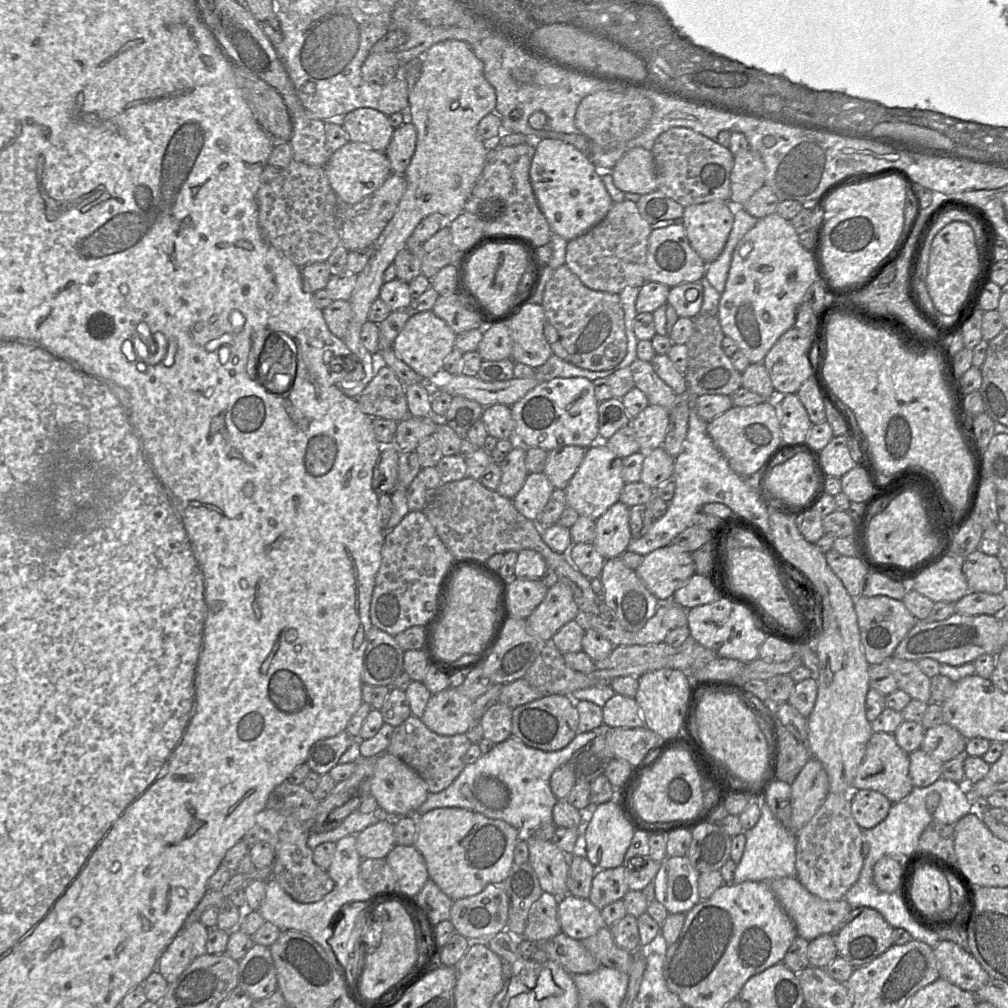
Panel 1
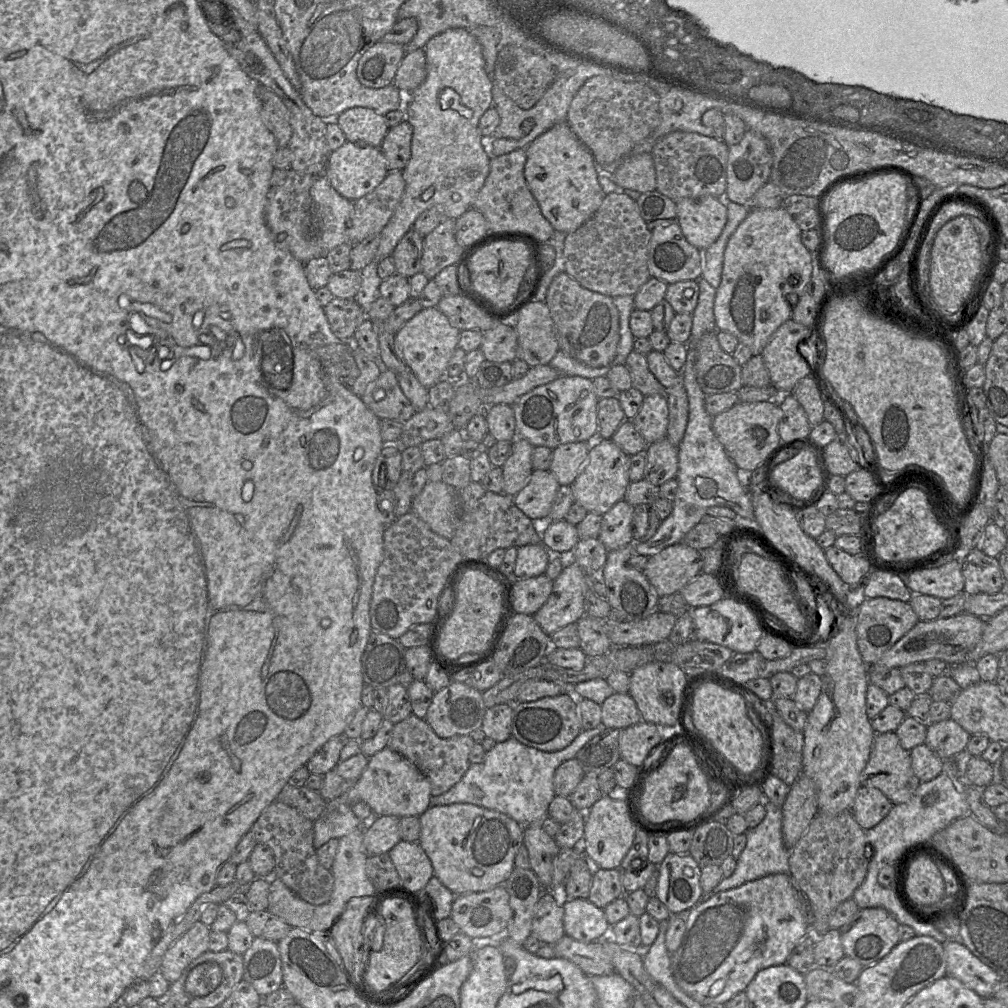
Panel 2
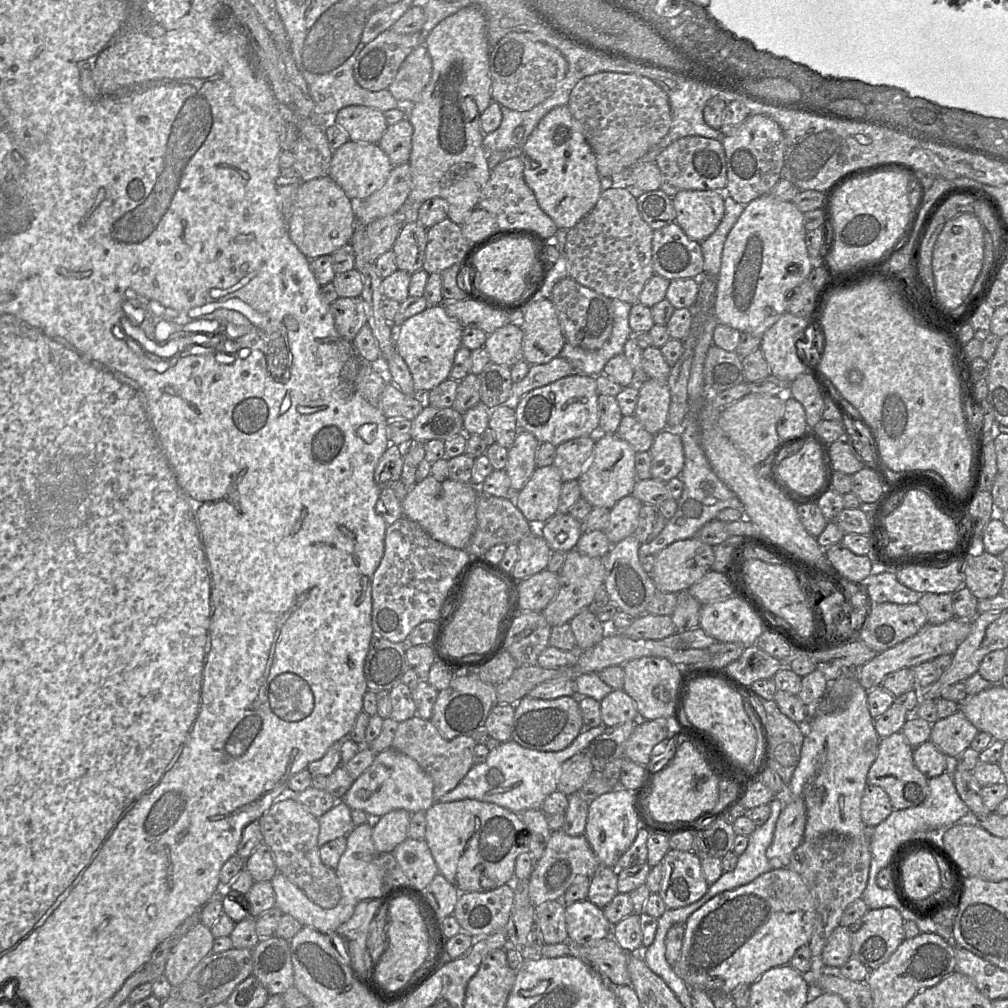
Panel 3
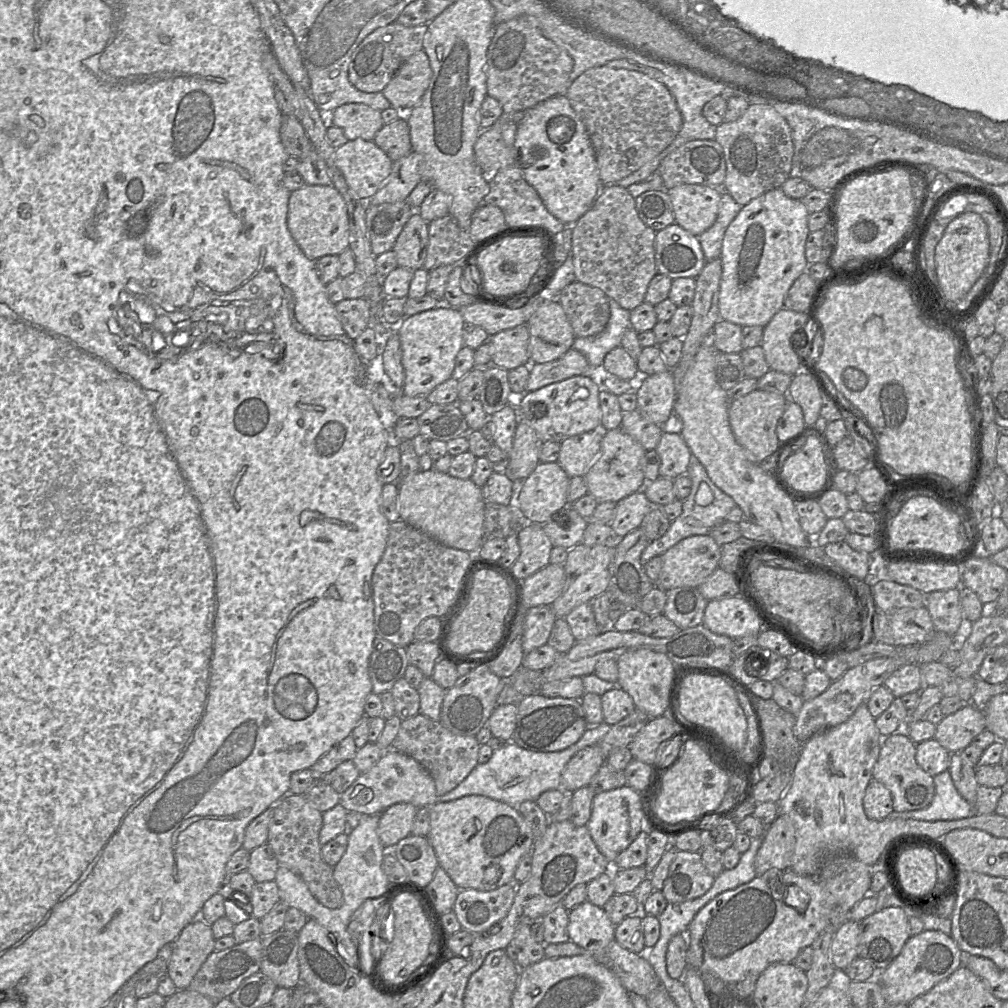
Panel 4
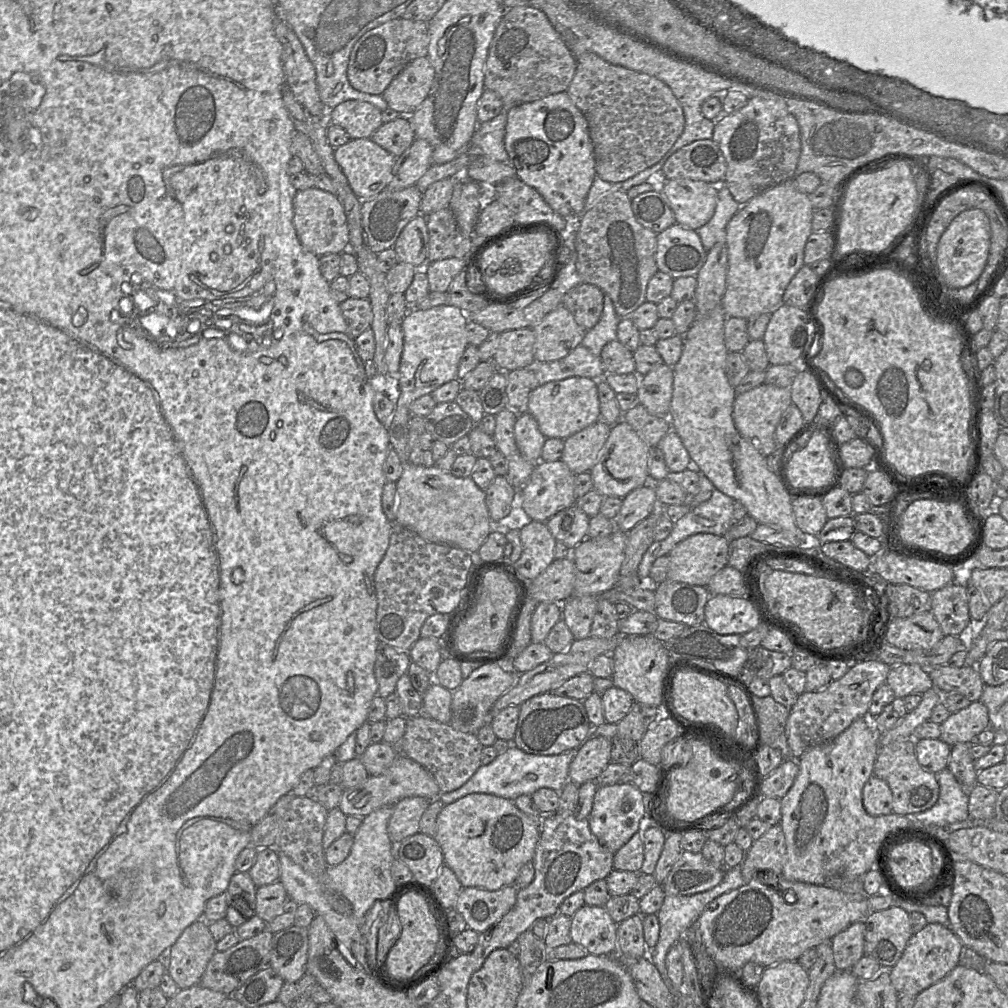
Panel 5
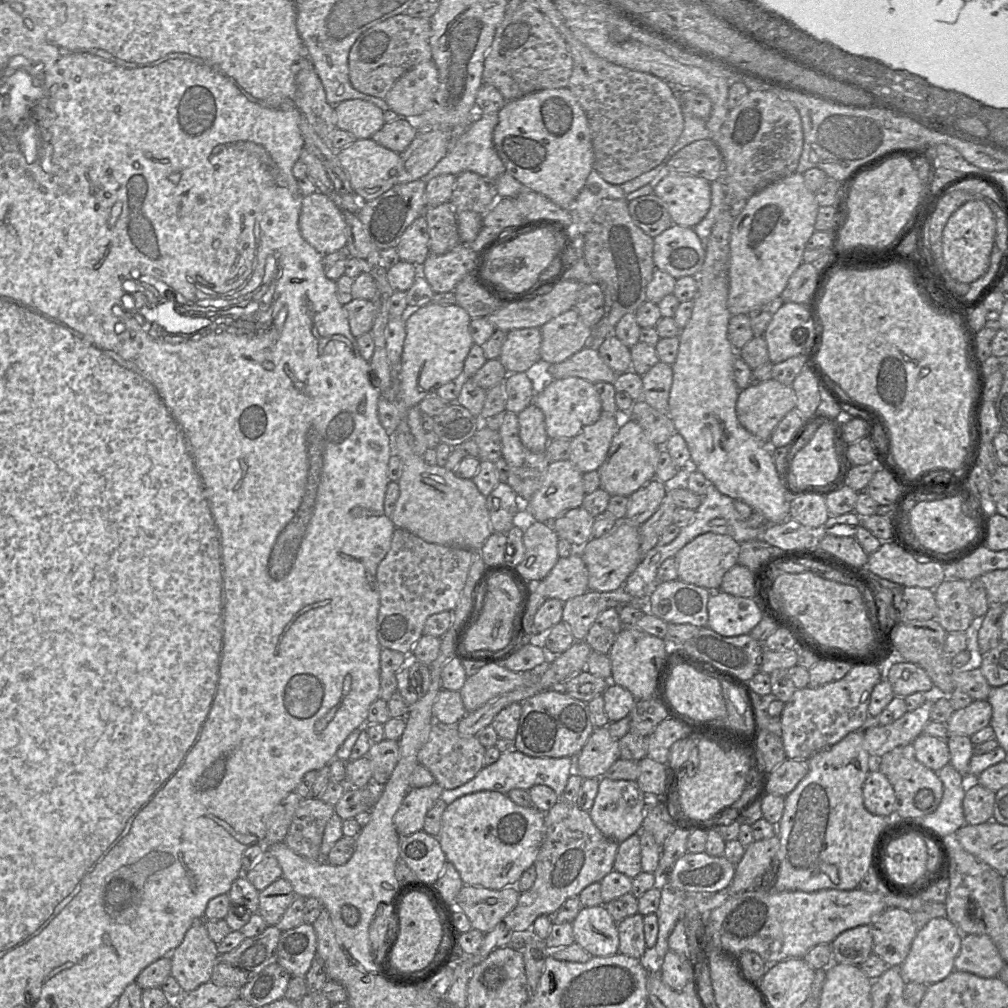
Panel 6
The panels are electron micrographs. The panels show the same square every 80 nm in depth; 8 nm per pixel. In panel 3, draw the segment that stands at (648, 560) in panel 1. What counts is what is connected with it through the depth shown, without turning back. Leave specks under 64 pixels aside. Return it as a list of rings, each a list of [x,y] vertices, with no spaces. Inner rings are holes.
[[[692,537],[675,541],[659,551],[648,574],[657,591],[678,593],[699,581],[711,570],[713,562],[713,546]]]

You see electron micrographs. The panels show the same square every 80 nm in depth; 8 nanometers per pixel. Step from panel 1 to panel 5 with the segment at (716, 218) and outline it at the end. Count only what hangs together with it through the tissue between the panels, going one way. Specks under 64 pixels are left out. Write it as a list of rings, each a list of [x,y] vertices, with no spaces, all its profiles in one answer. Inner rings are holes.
[[[684,178],[663,180],[660,189],[669,202],[675,222],[698,230],[715,212],[718,185]]]

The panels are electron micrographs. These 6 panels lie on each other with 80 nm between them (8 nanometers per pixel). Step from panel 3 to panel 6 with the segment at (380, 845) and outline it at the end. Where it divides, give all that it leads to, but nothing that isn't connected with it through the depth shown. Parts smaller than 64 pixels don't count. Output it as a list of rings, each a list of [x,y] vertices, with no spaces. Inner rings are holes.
[[[436,782],[409,790],[394,816],[394,825],[400,837],[423,830],[426,814],[443,790]]]

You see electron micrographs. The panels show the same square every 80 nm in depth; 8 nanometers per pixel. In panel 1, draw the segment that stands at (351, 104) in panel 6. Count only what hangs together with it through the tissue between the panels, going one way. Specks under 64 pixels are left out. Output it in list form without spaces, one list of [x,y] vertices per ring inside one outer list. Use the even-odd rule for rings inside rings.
[[[368,107],[345,114],[341,117],[341,125],[348,134],[349,142],[360,143],[383,153],[394,131],[387,115]]]

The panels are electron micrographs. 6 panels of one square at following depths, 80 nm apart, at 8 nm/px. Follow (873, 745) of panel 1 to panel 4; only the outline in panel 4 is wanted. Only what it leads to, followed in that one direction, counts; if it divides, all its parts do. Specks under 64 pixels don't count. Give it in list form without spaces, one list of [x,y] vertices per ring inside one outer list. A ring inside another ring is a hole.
[[[903,730],[882,739],[879,757],[872,770],[872,777],[890,791],[895,812],[923,809],[930,805],[935,794],[934,777],[918,765],[916,744]]]

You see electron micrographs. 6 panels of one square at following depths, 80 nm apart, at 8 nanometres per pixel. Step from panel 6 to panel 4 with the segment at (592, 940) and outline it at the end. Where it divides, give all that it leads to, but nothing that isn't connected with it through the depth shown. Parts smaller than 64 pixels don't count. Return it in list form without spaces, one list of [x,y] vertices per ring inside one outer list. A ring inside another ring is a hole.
[[[587,900],[569,911],[567,931],[570,941],[581,947],[585,952],[598,952],[615,940],[615,925],[605,910]]]

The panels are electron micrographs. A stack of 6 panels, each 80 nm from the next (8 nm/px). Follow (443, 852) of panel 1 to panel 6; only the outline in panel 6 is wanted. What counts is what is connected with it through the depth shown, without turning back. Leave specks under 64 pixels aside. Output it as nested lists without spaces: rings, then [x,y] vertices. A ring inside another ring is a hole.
[[[479,791],[463,795],[446,806],[437,838],[446,861],[454,865],[464,885],[501,890],[508,886],[516,886],[523,872],[534,864],[544,834],[545,812],[535,807],[519,806],[500,792]]]

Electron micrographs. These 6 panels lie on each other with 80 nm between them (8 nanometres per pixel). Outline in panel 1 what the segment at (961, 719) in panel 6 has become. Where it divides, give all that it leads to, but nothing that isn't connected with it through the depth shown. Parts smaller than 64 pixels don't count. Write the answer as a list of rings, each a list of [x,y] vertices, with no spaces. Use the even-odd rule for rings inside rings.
[[[942,723],[925,730],[920,749],[932,759],[944,763],[965,754],[967,739],[954,727]]]

